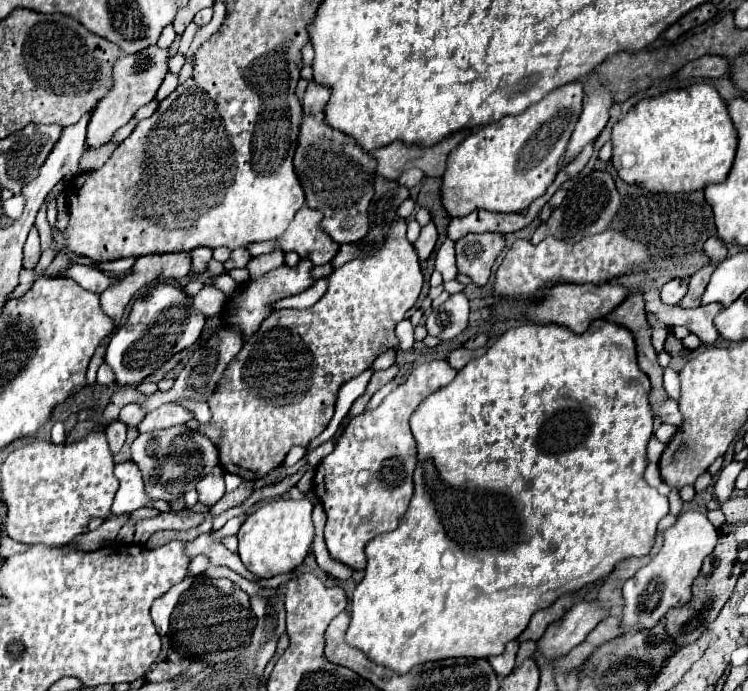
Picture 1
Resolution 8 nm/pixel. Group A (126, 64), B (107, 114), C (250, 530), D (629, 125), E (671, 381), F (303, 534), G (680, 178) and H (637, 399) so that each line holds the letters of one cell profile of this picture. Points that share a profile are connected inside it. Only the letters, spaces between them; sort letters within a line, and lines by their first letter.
A B
C F
D G
E
H

